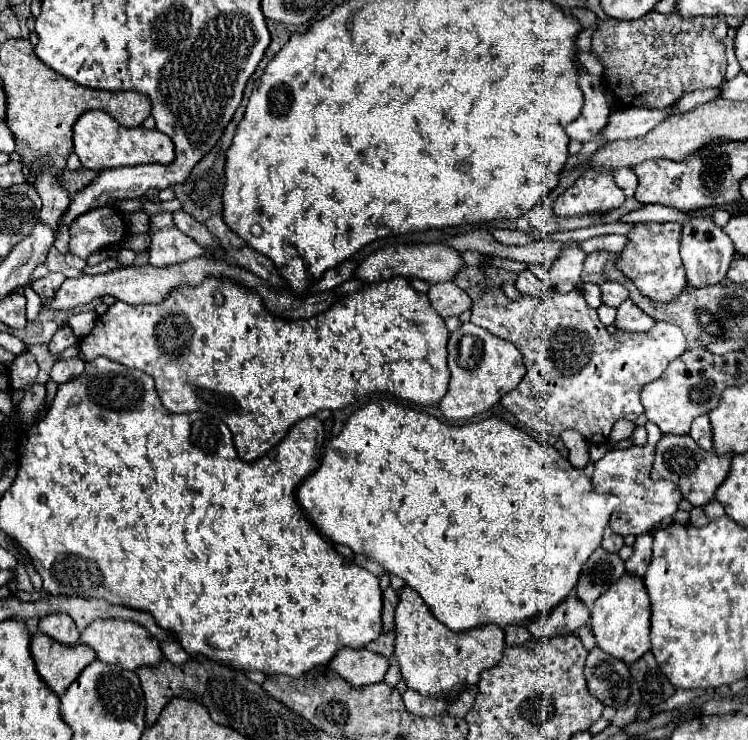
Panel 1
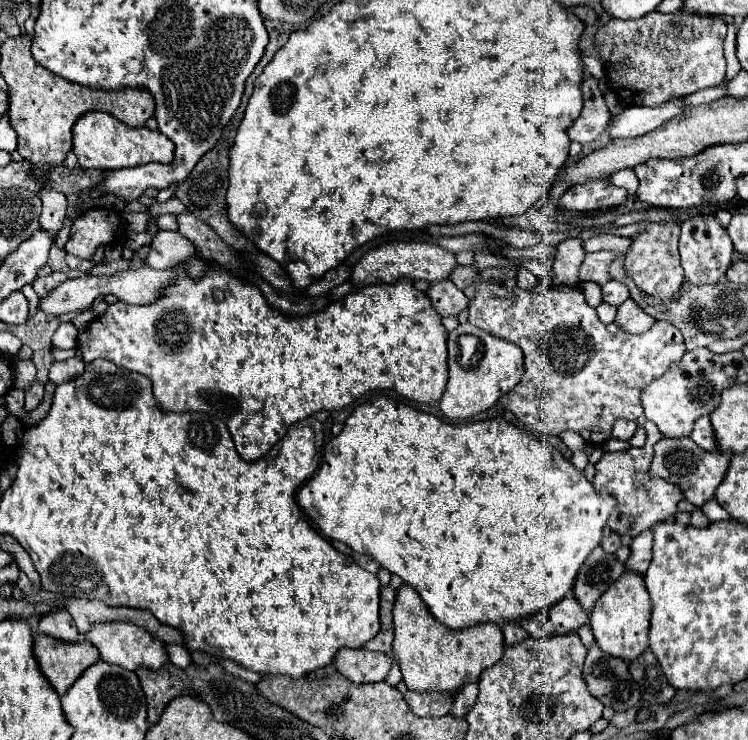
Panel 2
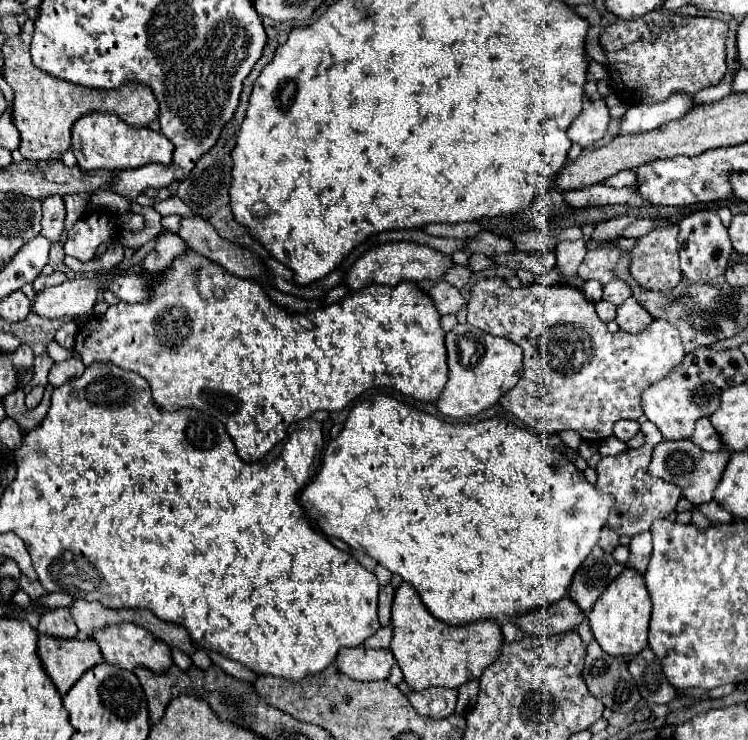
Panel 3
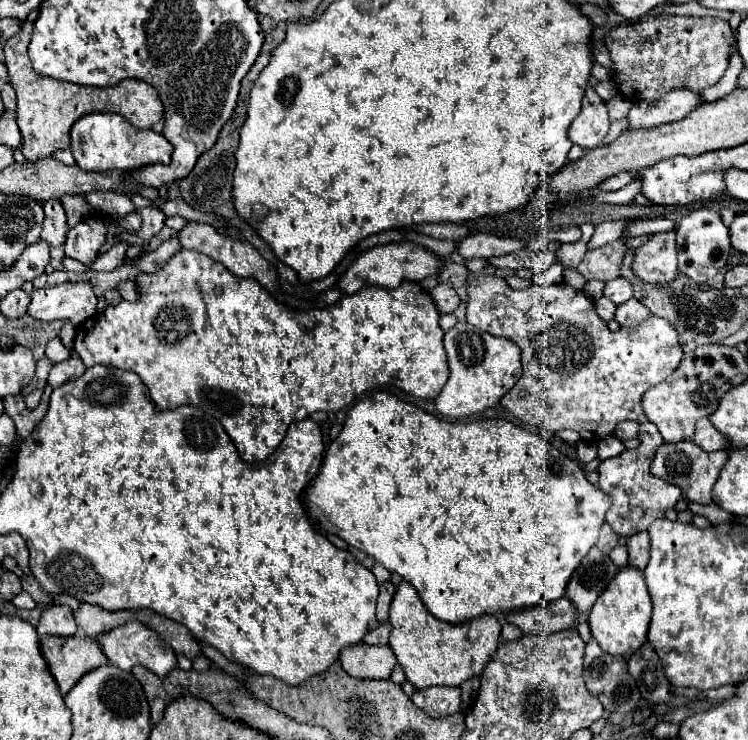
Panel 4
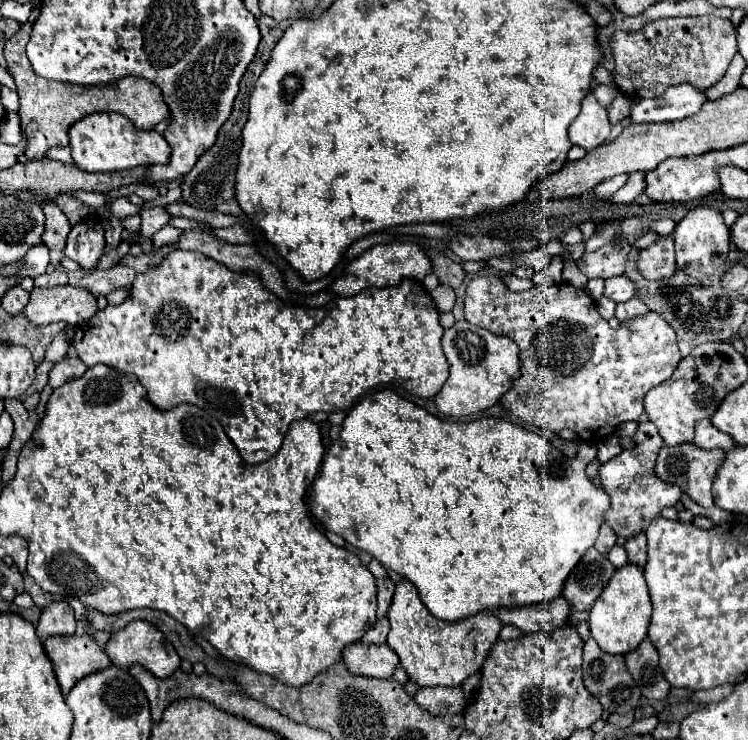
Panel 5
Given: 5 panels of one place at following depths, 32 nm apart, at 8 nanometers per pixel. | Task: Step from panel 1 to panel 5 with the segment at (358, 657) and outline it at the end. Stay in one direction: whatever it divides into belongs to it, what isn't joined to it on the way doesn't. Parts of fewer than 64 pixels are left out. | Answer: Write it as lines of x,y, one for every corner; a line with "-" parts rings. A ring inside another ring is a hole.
356,642
356,644
348,646
348,648
344,648
342,660
344,660
346,668
348,668
352,674
372,676
372,678
392,678
392,672
394,672
396,666
400,664
396,652
392,652
392,648
390,648
388,644
362,644
362,642

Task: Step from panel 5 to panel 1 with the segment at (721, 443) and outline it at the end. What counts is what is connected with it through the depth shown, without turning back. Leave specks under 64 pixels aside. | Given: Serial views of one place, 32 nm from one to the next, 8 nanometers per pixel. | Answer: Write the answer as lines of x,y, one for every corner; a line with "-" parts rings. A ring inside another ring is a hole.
698,416
694,422
692,422
692,432
690,436
694,438
694,442
704,448
704,450
712,450
714,444
712,444
712,426
710,426
710,420
708,416

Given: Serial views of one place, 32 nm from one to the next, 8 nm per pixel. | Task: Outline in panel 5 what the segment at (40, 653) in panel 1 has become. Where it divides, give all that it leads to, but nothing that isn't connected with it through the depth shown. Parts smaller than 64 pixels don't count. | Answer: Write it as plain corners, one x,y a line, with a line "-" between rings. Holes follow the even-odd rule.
88,634
50,636
44,640
44,648
54,664
54,672
64,694
68,694
84,676
112,666
108,654

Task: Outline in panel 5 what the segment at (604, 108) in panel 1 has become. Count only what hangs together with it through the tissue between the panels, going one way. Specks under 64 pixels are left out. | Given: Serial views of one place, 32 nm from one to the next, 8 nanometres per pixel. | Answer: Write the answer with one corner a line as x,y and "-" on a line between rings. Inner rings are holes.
592,94
582,100
582,110
568,128
568,136
572,144
584,148
586,152
602,146
610,136
610,122
606,110
596,102

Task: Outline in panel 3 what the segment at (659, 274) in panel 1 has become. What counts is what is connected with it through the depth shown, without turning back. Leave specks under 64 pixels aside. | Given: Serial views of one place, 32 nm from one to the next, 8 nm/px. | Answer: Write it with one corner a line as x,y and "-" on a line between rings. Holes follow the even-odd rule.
678,226
654,230
640,238
640,242
630,252
630,272
638,284
668,292
680,278
678,266

